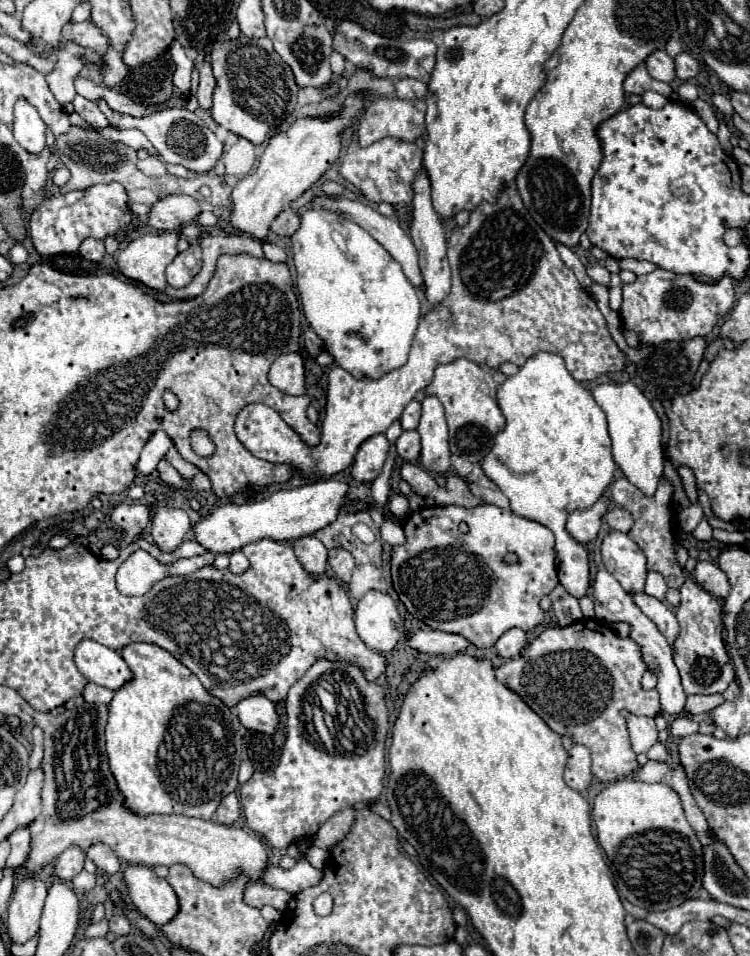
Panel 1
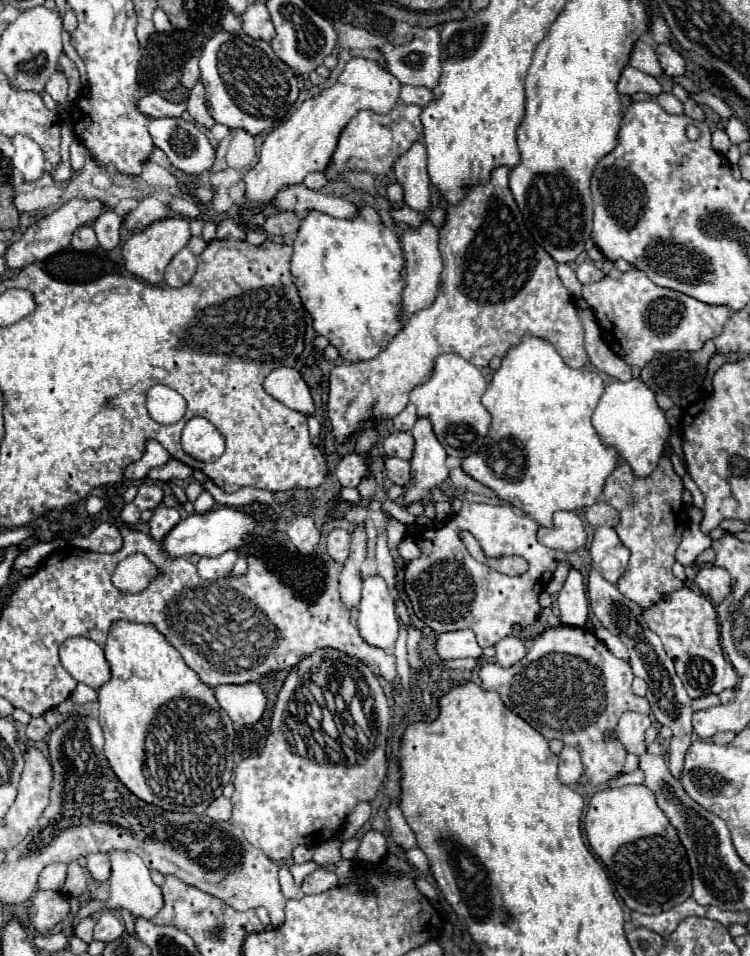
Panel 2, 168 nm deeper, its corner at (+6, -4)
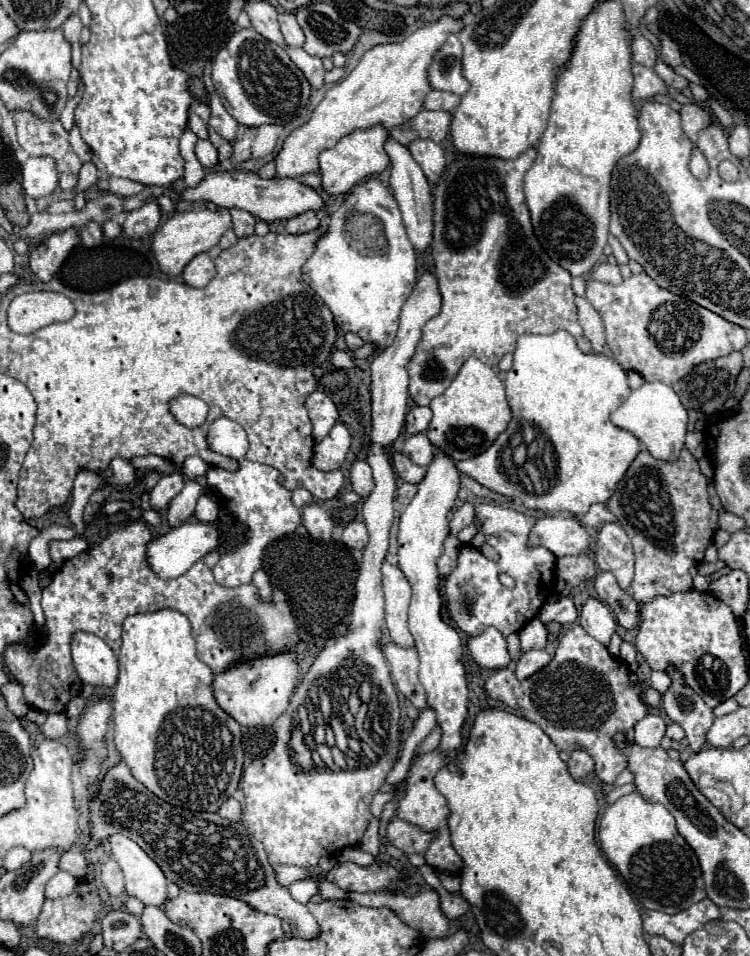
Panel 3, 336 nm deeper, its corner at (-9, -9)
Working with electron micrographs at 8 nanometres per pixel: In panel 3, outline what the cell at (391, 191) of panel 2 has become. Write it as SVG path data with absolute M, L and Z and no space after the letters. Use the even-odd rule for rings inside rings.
M388 139L386 141L386 153L390 155L390 161L392 161L392 173L390 173L390 187L392 187L392 193L394 193L394 199L398 201L400 205L400 213L402 213L402 221L406 225L406 231L408 231L408 237L412 241L412 245L418 249L418 251L426 251L430 241L432 241L433 233L433 199L432 191L430 191L430 185L426 181L426 175L424 171L420 169L420 165L412 159L410 151Z

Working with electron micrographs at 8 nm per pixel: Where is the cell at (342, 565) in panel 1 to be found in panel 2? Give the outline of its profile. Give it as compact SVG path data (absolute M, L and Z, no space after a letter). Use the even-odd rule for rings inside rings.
M335 528L327 534L327 552L335 562L345 562L345 556L349 556L349 544L351 534L343 528Z

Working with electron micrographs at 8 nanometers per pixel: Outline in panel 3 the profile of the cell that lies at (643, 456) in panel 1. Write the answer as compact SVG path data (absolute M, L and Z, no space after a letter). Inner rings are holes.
M644 383L642 387L634 389L630 397L610 413L610 421L620 427L630 431L632 435L638 437L638 441L656 457L658 461L676 461L684 447L684 435L686 435L686 421L688 413L684 405L680 403L678 395L670 385L664 383Z

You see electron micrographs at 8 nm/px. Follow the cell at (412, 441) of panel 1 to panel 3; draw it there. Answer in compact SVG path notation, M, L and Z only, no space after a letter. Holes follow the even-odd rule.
M418 433L418 435L412 435L404 441L404 453L416 463L416 465L422 465L426 467L432 457L434 457L434 445L428 441L426 433Z

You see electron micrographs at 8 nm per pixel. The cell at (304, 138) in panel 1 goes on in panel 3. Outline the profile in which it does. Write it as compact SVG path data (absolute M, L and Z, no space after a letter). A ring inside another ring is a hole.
M442 17L440 21L414 31L402 43L376 45L374 49L366 51L354 71L326 91L324 99L314 109L314 115L286 137L280 153L276 155L274 179L318 173L320 151L332 149L344 135L356 129L368 129L376 123L396 127L410 121L422 109L422 99L428 95L428 91L432 91L426 79L426 69L432 61L432 55L444 45L448 35L458 33L460 29L462 21Z

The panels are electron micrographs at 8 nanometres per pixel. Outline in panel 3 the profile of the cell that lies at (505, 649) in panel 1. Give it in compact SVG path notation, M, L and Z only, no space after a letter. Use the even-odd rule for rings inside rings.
M544 649L524 651L518 659L518 665L516 665L516 677L526 679L532 673L536 673L538 669L542 669L544 665L548 665L548 661L550 661L550 655Z

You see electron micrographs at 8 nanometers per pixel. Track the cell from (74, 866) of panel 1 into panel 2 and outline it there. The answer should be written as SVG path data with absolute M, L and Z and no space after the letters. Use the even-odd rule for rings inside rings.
M49 864L39 874L39 890L61 890L67 876L67 864Z

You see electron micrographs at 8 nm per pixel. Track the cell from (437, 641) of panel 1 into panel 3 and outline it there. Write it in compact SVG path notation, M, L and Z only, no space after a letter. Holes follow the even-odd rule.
M488 627L484 633L476 637L470 637L468 653L480 667L486 669L500 669L510 663L506 651L506 639L494 627Z

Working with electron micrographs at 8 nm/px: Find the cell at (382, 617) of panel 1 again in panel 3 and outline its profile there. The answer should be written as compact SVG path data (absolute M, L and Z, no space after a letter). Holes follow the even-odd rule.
M390 563L382 565L382 585L386 597L386 629L392 643L400 647L414 647L414 639L408 631L408 605L410 585L402 571Z

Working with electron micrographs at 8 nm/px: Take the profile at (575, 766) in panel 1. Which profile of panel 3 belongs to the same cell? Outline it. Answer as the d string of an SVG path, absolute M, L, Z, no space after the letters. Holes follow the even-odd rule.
M574 751L568 761L568 769L576 781L582 781L588 773L594 771L594 761L586 751Z

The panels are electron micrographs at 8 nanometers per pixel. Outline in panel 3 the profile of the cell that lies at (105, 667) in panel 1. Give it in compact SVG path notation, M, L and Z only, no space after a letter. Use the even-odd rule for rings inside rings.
M74 633L72 659L80 679L88 685L110 689L118 681L118 659L110 645L92 633Z

